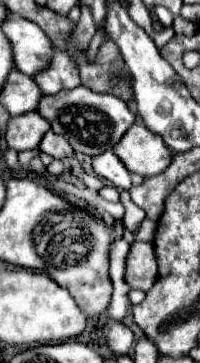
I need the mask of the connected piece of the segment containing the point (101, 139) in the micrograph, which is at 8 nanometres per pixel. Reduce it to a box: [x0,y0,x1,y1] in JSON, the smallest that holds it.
[37,87,135,157]

